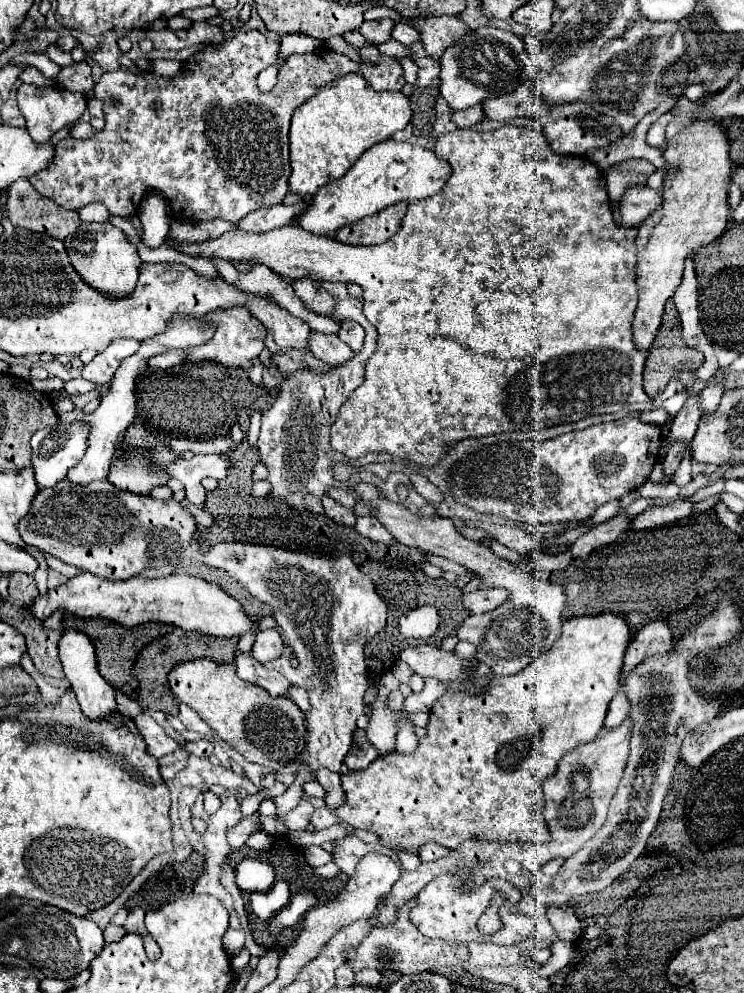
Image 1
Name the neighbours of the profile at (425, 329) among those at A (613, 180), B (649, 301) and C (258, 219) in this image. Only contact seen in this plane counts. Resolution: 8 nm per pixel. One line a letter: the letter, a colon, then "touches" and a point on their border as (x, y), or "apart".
A: touches (605, 187)
B: touches (637, 294)
C: touches (264, 231)

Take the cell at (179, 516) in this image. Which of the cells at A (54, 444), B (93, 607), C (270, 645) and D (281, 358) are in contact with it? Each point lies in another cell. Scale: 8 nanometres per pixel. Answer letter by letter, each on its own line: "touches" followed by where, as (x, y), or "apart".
A: touches (55, 484)
B: touches (108, 578)
C: apart
D: apart

